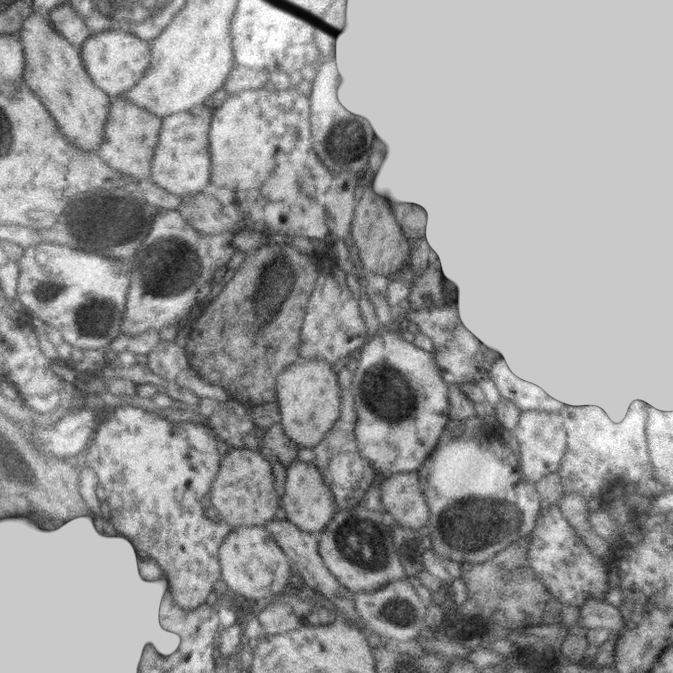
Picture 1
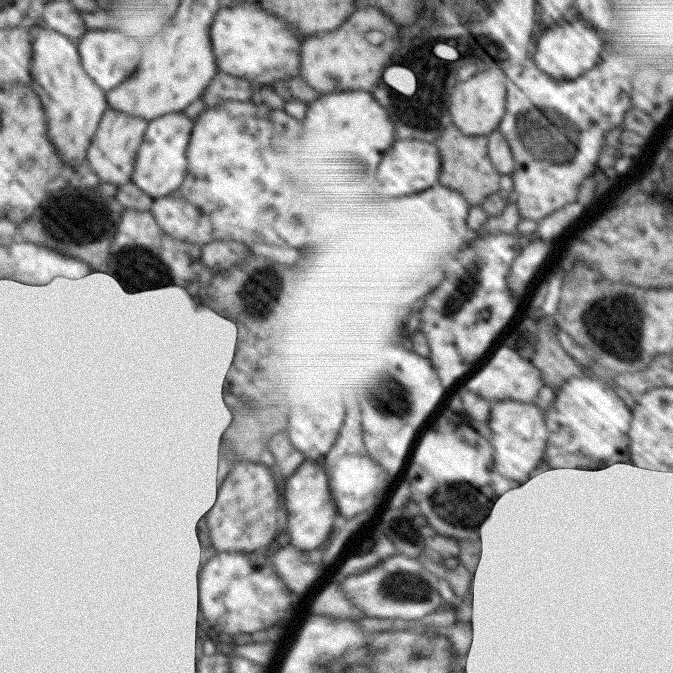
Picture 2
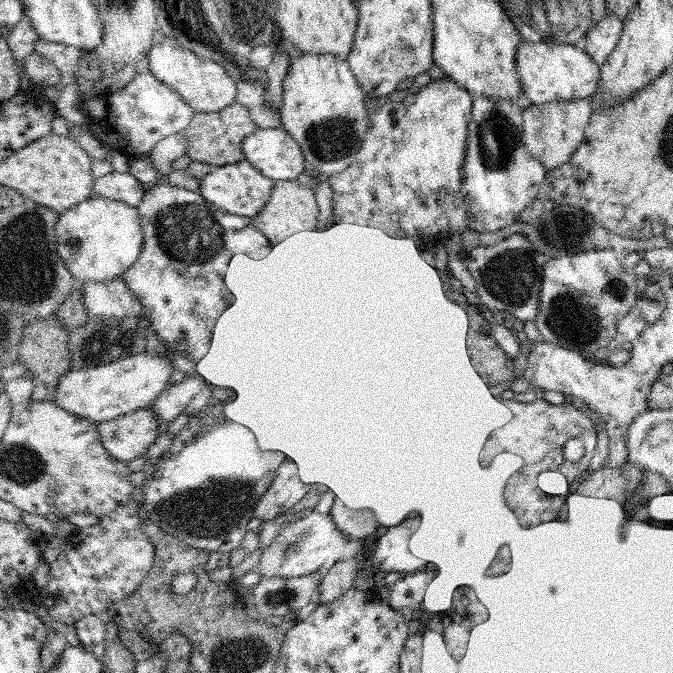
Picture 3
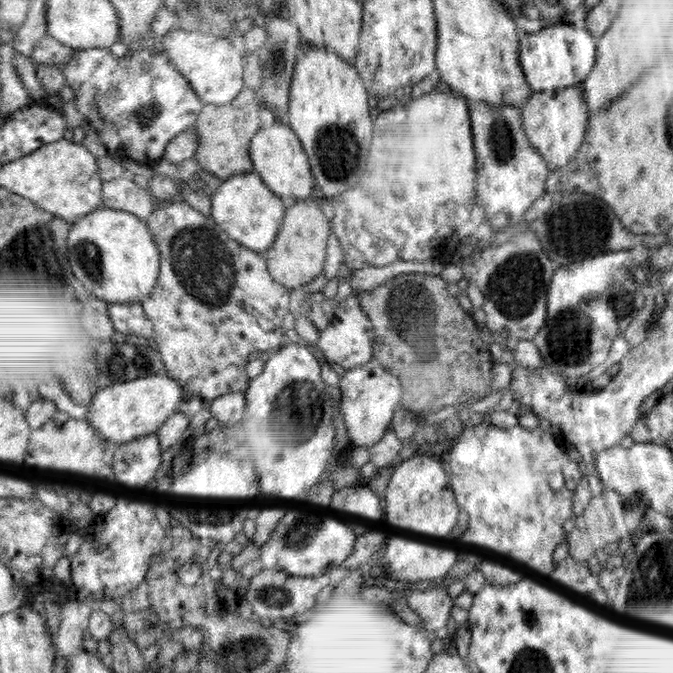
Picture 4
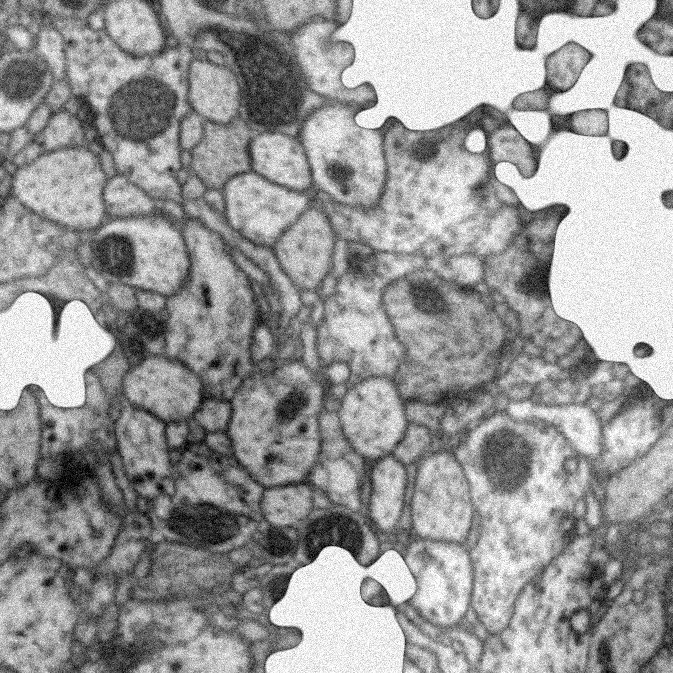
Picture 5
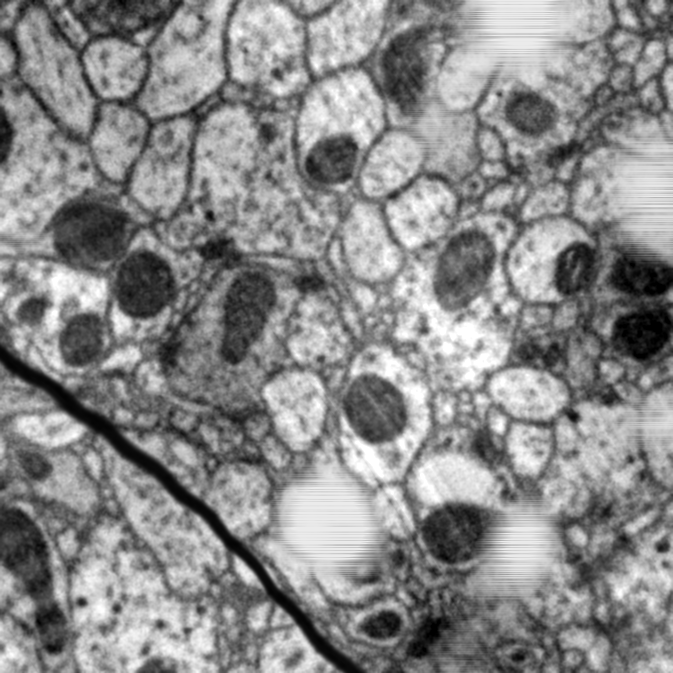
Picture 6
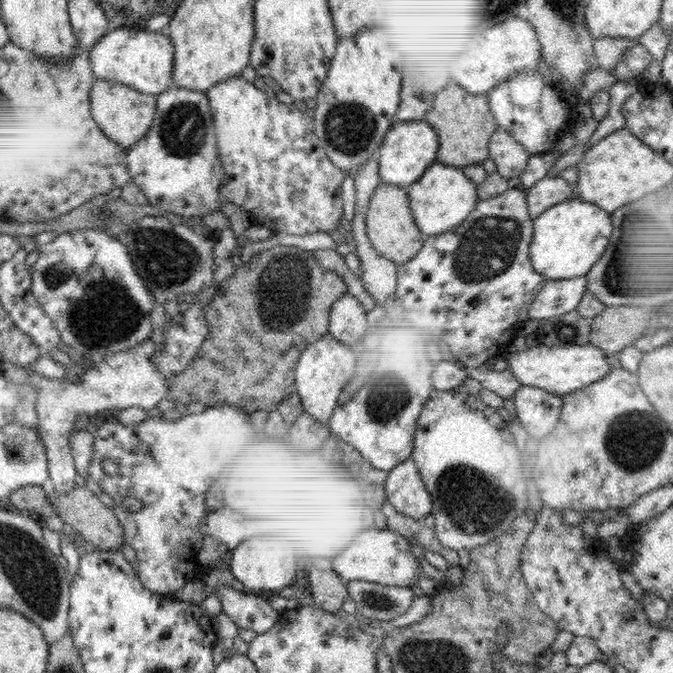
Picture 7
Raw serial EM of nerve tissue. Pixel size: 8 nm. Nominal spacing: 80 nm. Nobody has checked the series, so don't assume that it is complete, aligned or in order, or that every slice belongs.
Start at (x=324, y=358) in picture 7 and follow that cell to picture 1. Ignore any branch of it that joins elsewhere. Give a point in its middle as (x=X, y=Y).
(x=309, y=397)

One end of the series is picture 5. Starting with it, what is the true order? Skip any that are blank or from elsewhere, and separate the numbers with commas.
5, 2, 1, 6, 4, 3, 7

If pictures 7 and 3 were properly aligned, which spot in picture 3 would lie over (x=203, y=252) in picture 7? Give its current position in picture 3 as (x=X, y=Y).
(x=474, y=269)

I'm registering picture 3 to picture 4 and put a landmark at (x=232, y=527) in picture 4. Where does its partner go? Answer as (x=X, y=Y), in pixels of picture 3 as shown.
(x=232, y=540)

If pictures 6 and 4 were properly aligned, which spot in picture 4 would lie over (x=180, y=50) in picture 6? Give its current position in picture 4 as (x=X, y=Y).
(x=492, y=42)

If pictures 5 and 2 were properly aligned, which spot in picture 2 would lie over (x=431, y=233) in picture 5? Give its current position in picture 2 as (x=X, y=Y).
(x=247, y=223)

